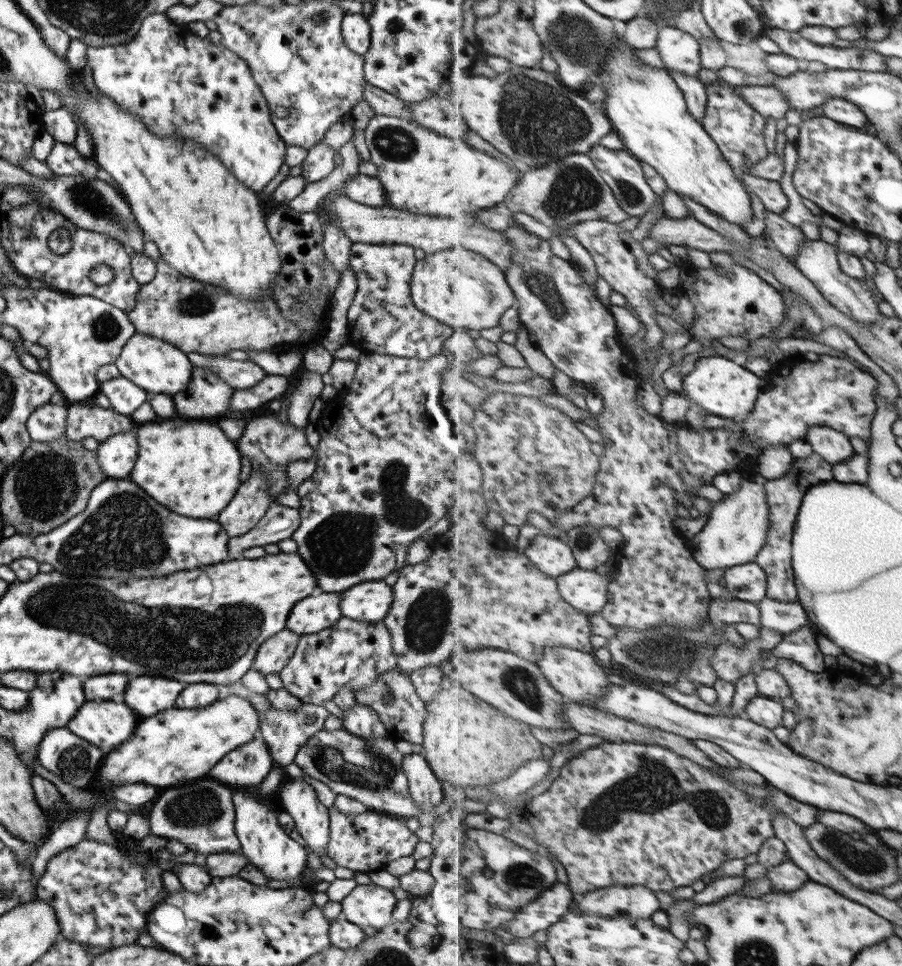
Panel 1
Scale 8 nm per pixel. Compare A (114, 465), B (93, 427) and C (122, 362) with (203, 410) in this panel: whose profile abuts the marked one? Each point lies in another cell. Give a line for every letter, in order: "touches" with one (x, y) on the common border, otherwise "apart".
A: apart
B: apart
C: touches (187, 382)

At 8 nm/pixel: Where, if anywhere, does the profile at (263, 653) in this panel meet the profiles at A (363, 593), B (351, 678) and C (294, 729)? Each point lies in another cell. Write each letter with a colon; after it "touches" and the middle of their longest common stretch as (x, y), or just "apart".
A: apart
B: touches (291, 654)
C: apart

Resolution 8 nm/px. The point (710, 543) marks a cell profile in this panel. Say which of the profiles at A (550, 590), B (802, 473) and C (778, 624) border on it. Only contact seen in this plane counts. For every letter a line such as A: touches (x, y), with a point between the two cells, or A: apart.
A: apart
B: touches (768, 519)
C: apart

